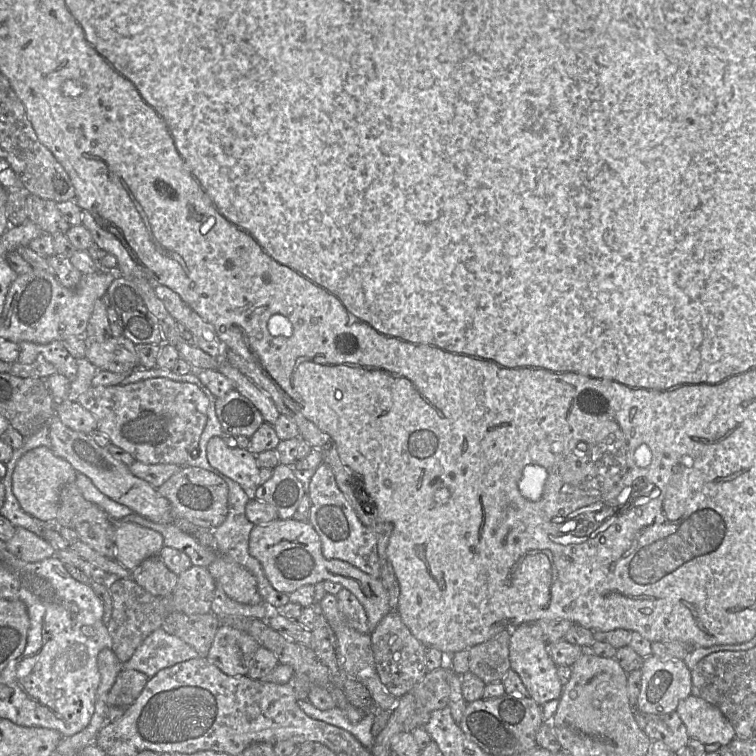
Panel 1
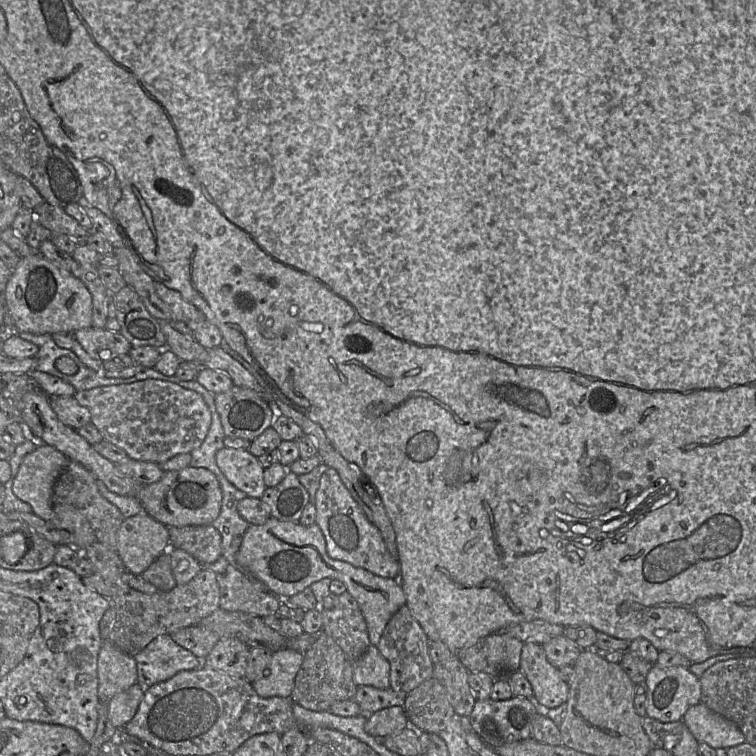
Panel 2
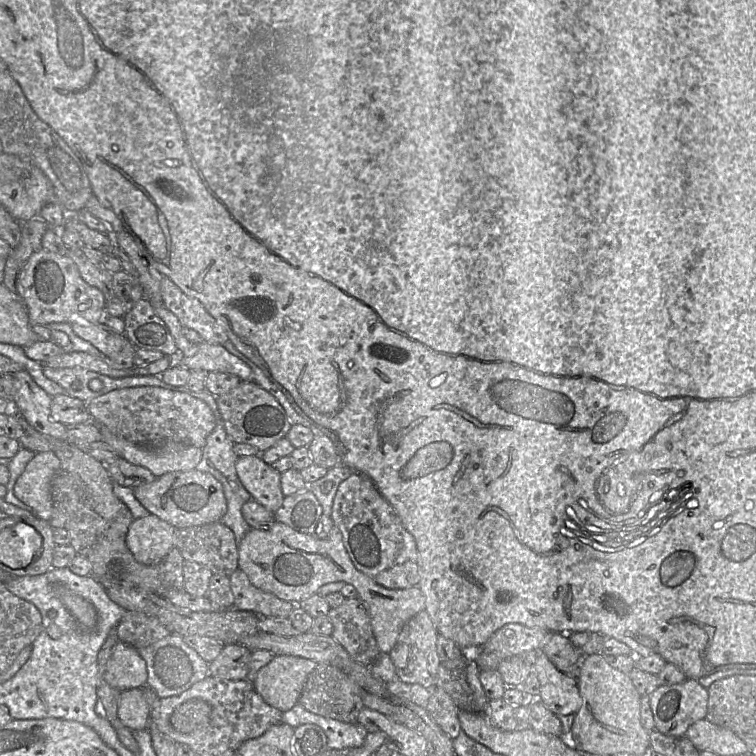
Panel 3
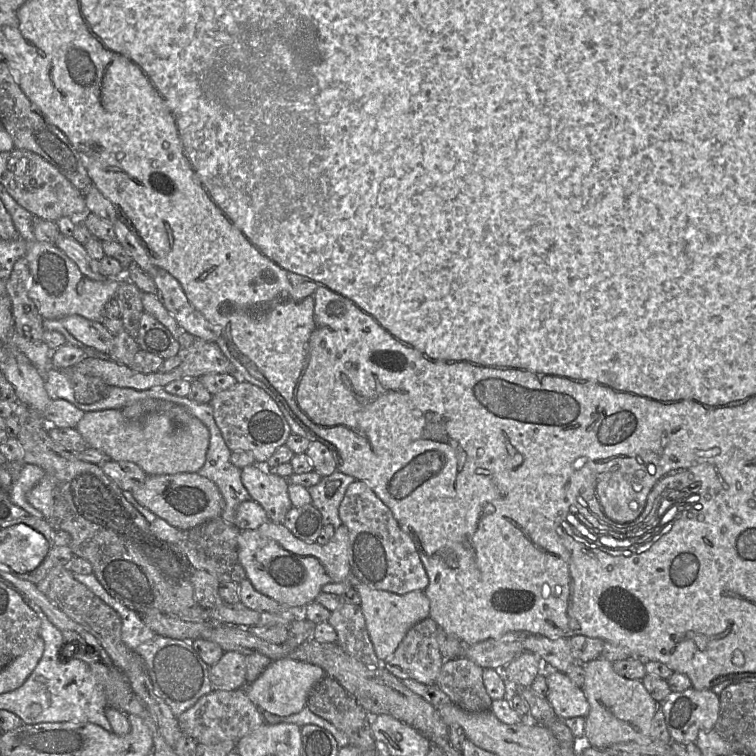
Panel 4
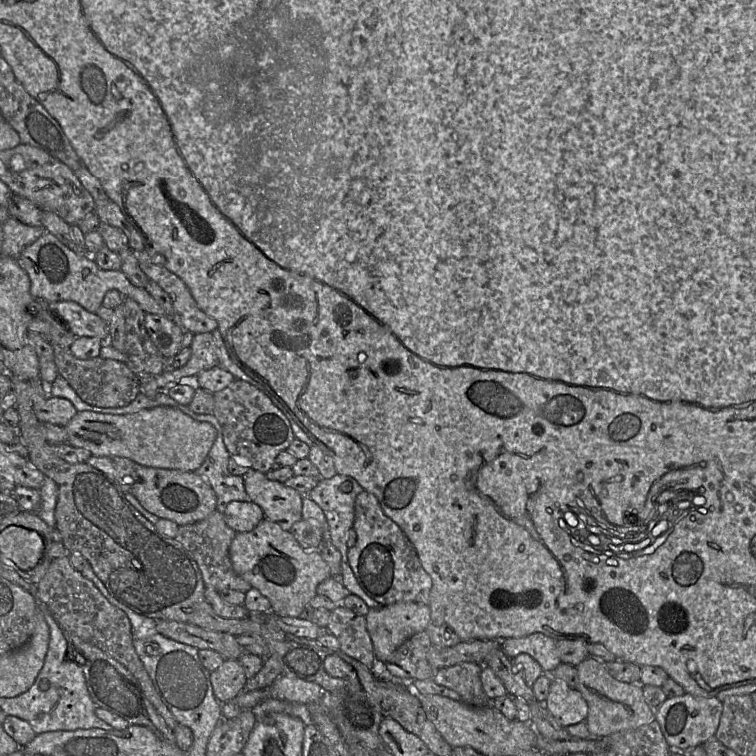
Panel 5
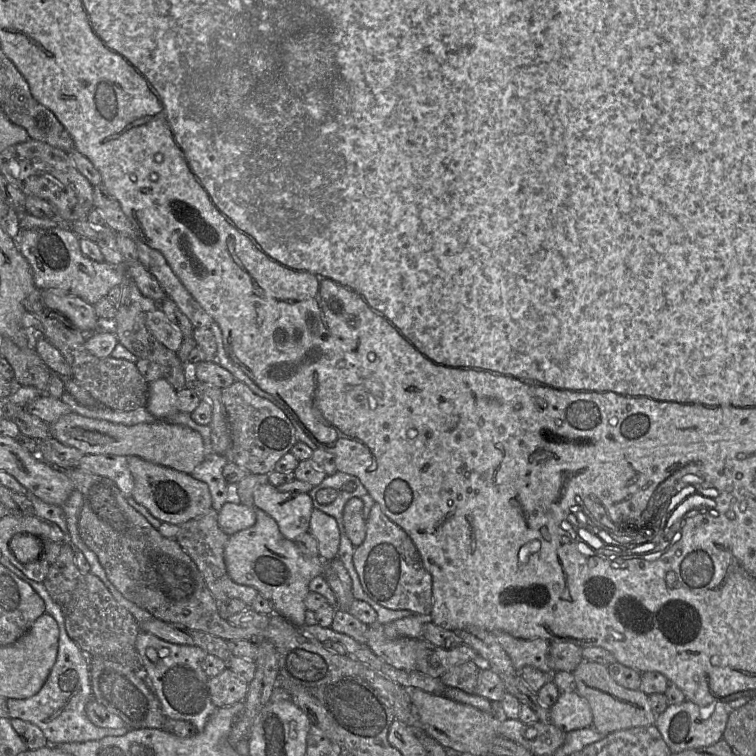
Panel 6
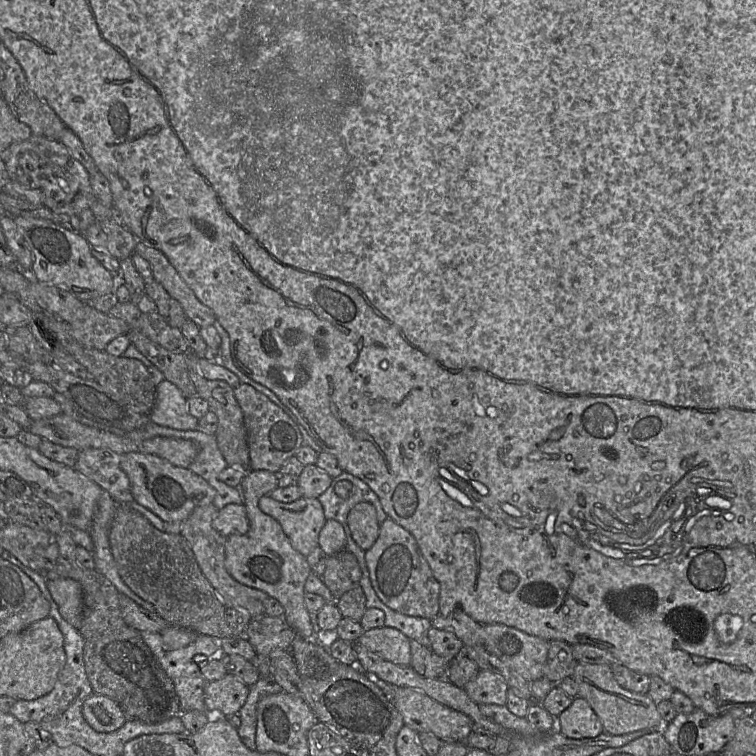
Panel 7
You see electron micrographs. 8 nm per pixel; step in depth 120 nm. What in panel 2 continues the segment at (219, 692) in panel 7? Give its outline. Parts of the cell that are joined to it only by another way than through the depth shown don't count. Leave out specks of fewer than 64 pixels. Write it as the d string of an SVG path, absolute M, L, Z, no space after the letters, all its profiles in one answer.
M220 639L204 659L203 667L244 678L249 647L238 639Z

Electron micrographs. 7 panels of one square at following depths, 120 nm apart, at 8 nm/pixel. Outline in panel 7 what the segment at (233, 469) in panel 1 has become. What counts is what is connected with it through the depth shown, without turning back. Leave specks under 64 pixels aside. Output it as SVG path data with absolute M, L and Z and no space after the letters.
M264 495L259 499L258 506L280 524L292 547L304 557L318 546L319 533L327 519L317 498L301 497L283 503Z

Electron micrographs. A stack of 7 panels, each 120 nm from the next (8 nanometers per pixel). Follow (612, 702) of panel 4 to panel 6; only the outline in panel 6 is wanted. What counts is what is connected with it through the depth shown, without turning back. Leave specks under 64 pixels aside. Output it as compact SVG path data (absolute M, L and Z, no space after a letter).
M583 659L572 673L576 692L588 702L593 714L591 727L597 732L606 736L619 730L655 725L657 716L651 709L648 695L640 689L632 690L619 685L605 665Z

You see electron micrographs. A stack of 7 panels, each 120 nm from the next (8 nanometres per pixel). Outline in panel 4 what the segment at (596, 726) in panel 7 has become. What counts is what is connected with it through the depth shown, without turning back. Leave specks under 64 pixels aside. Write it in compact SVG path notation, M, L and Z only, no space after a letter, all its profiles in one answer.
M545 670L547 680L546 699L561 720L574 717L586 717L589 703L582 688L574 684L569 677L557 670Z

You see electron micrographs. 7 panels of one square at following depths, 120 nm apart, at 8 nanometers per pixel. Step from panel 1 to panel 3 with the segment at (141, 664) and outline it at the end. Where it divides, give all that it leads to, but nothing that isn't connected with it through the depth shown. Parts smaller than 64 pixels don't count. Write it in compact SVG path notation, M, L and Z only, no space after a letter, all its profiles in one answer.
M170 634L157 642L138 649L147 665L147 684L159 698L177 696L188 690L193 684L209 675L209 663L177 634Z

